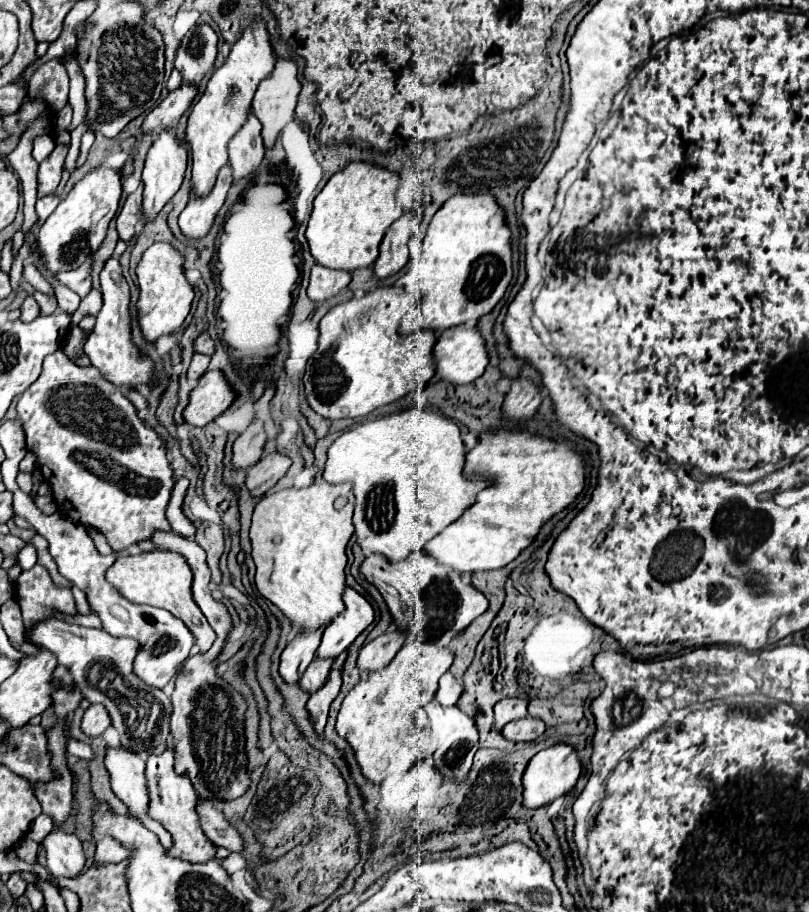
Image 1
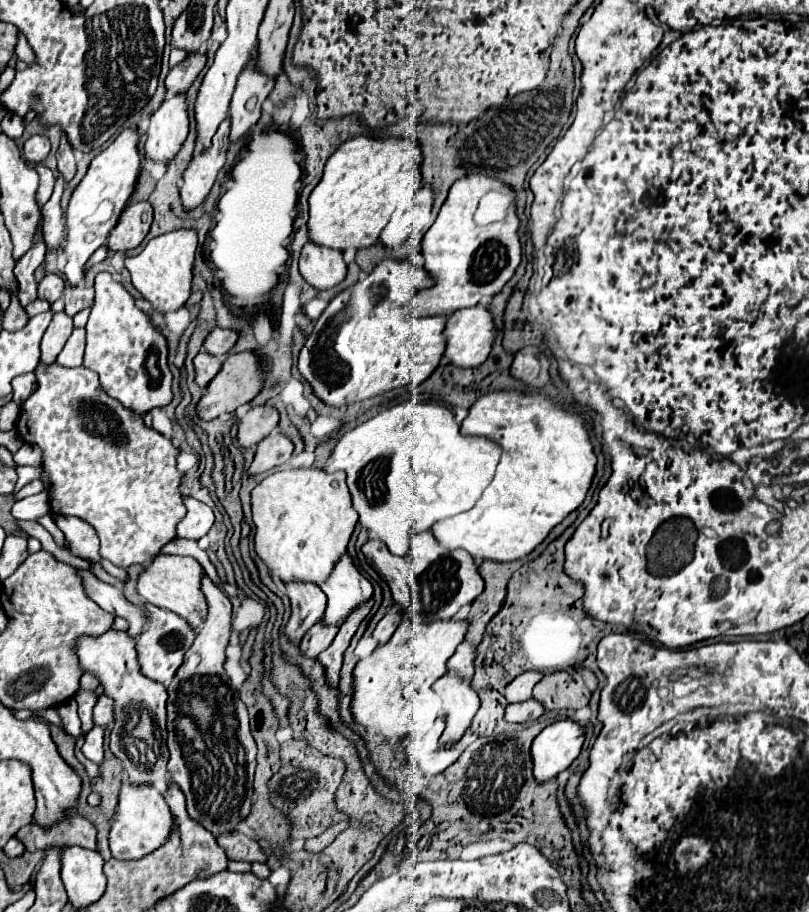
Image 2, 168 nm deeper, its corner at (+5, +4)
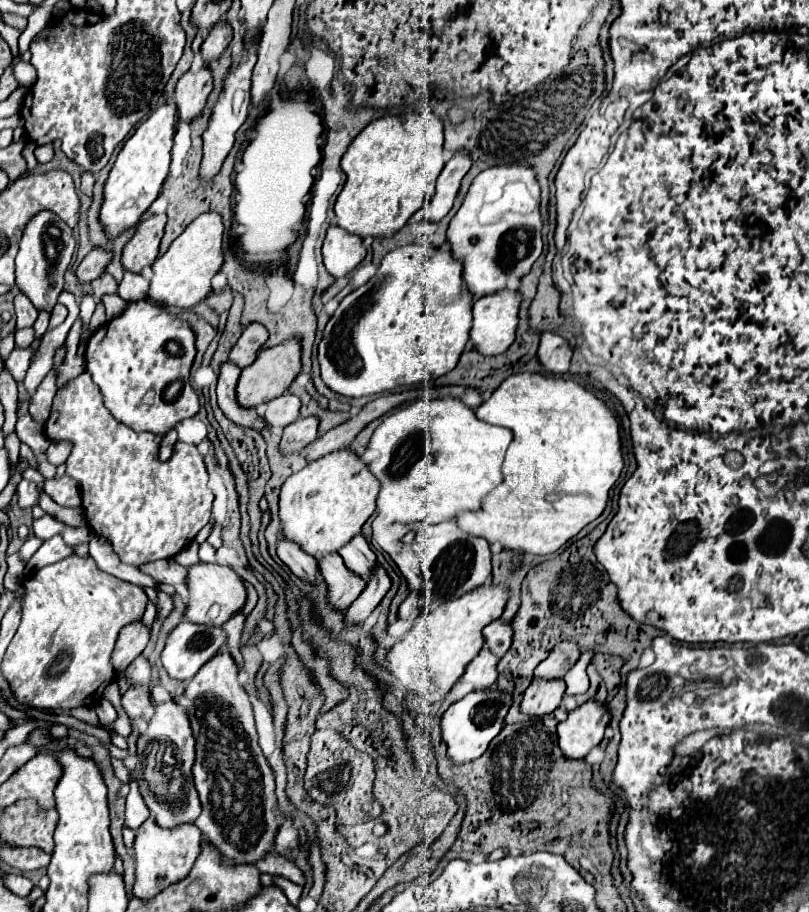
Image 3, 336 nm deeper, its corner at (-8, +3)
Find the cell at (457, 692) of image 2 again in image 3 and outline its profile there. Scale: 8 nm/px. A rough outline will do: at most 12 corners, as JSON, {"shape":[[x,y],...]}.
{"shape":[[490,649],[466,665],[462,681],[472,689],[492,687],[498,657]]}

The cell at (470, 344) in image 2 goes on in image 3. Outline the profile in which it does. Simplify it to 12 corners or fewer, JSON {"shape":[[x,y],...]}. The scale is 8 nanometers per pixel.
{"shape":[[522,295],[474,301],[470,339],[482,355],[514,341]]}

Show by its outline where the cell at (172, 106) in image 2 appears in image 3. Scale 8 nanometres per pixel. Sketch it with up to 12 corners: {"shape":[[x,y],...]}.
{"shape":[[212,69],[186,71],[176,83],[178,119],[190,121],[212,91]]}

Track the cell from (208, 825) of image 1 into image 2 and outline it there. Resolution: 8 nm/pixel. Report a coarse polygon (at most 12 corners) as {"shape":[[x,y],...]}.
{"shape":[[241,830],[221,834],[231,860],[265,862],[259,844]]}

